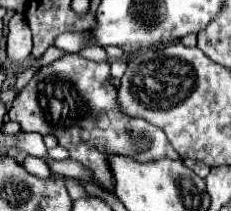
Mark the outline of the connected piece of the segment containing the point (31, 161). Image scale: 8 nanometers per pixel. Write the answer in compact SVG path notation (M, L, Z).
M27 157L27 159L23 161L23 167L27 169L27 173L31 173L31 175L35 175L35 177L39 177L39 179L45 179L45 177L51 175L49 165L47 165L43 159L39 159L39 157Z

